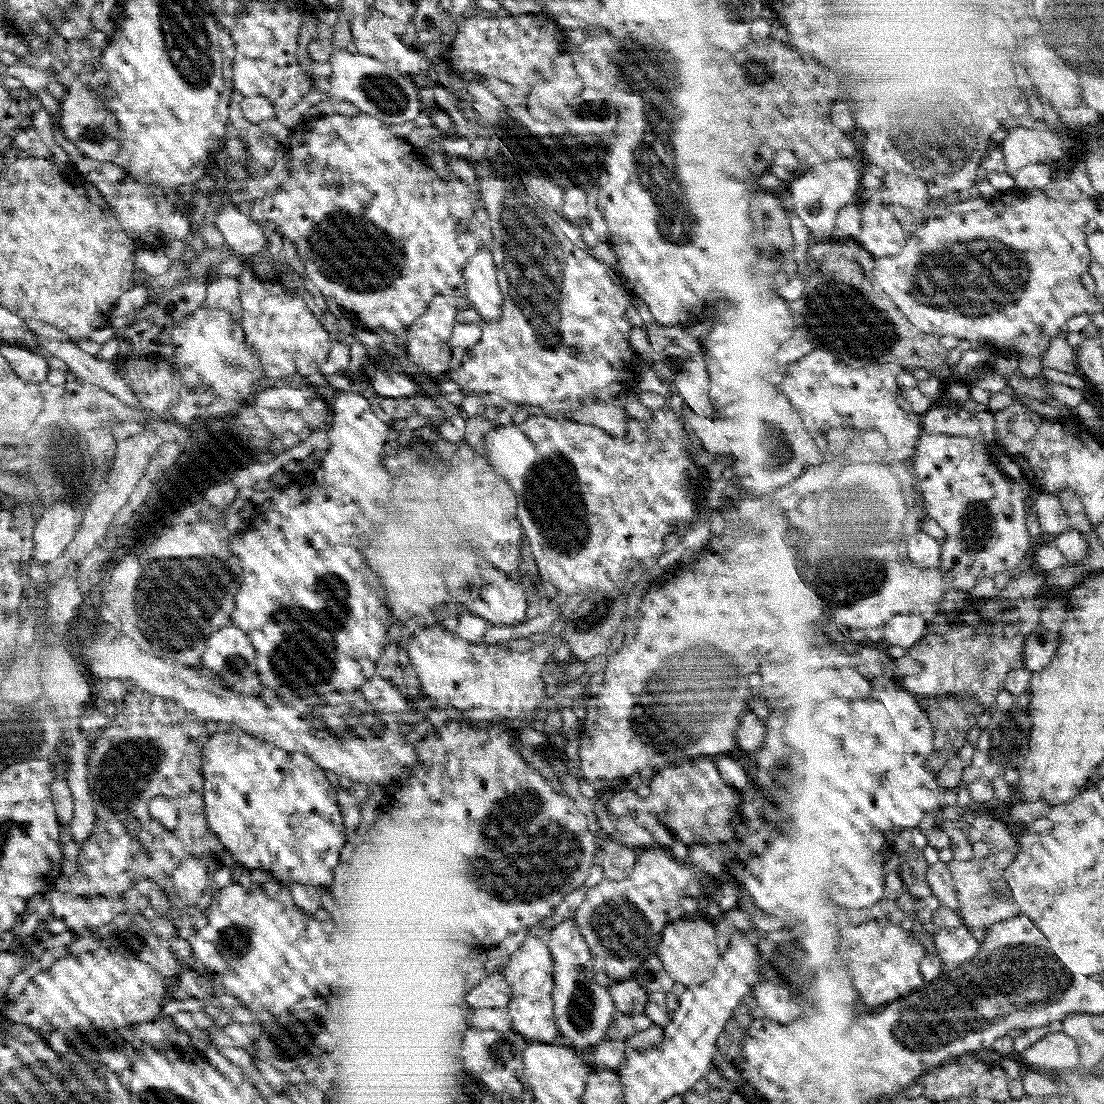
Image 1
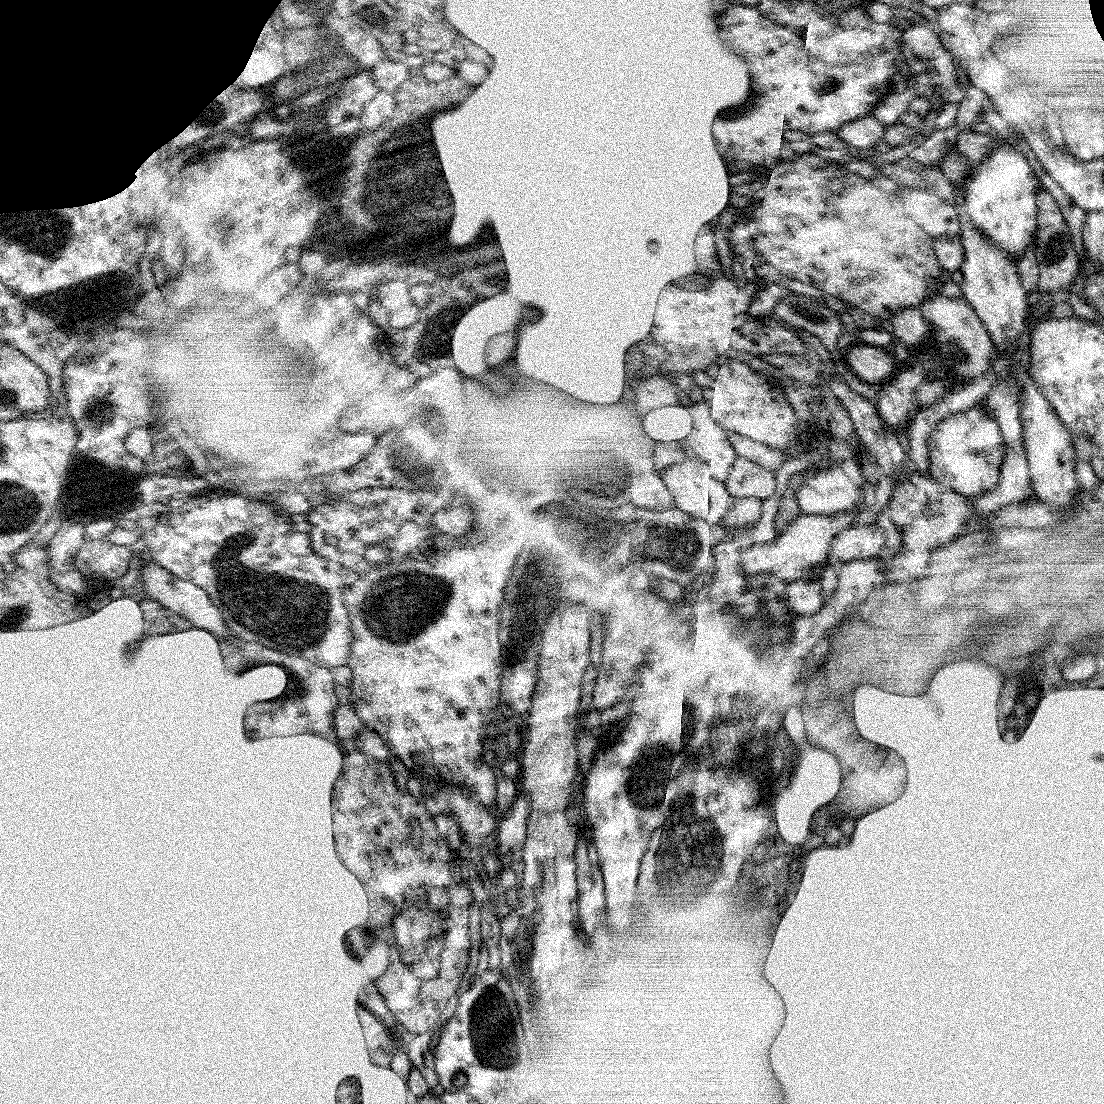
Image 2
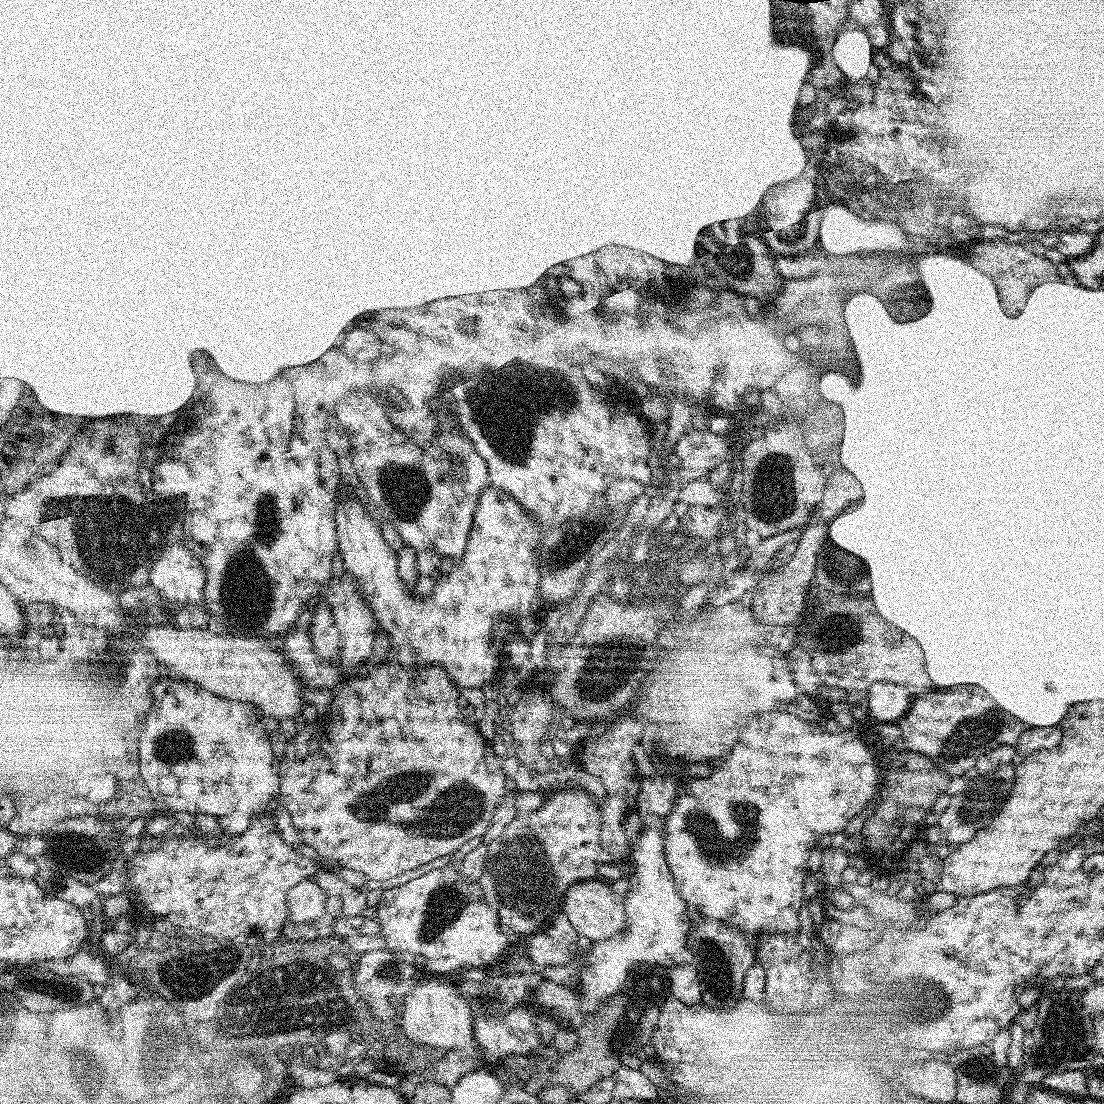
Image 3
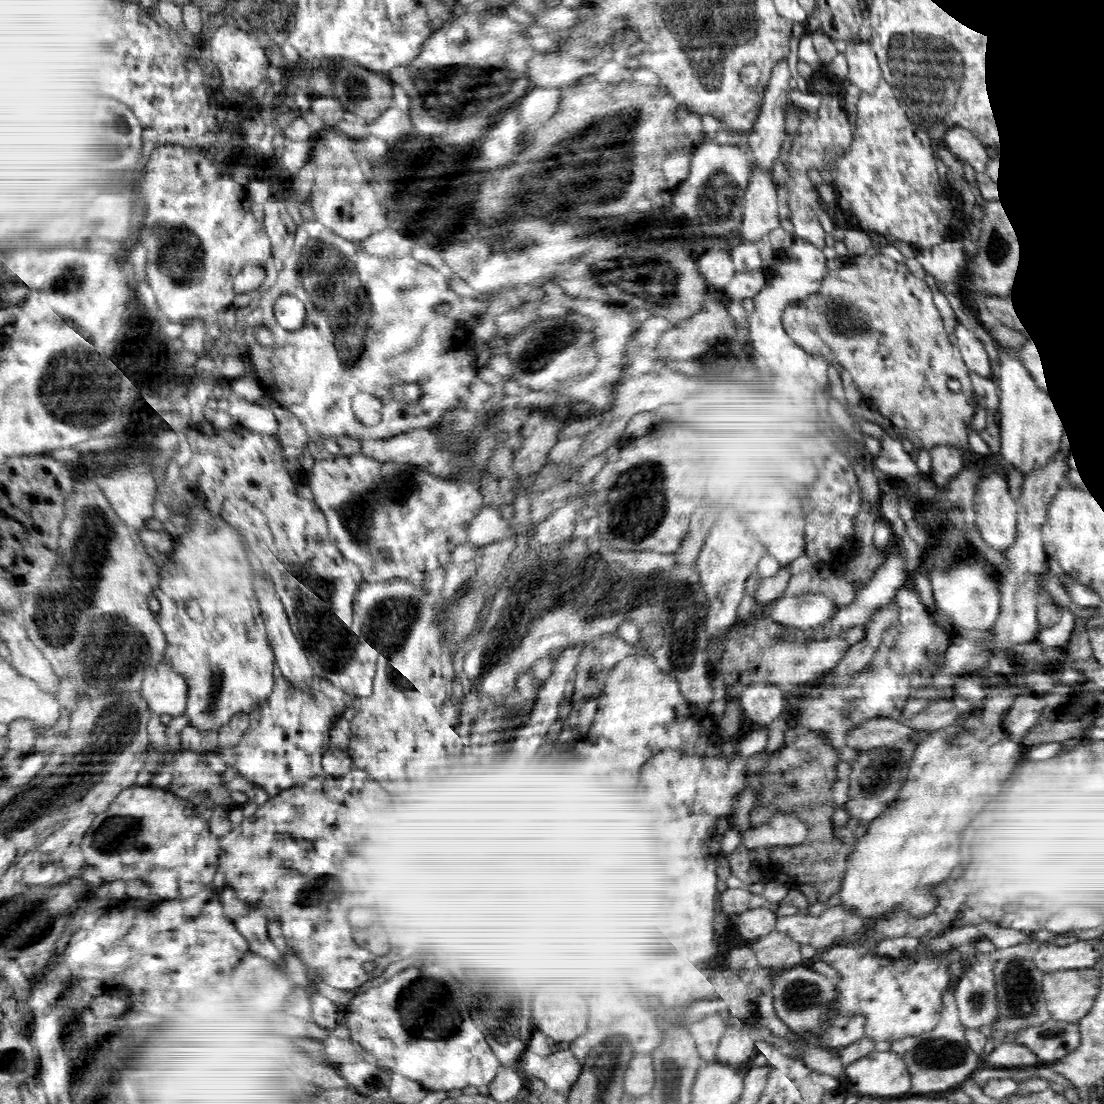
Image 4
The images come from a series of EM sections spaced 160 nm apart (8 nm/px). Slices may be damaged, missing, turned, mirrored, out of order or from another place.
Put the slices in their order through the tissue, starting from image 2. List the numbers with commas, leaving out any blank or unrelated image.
2, 4, 3, 1

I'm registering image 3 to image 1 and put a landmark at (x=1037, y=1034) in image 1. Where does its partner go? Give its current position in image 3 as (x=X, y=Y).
(x=918, y=1063)

